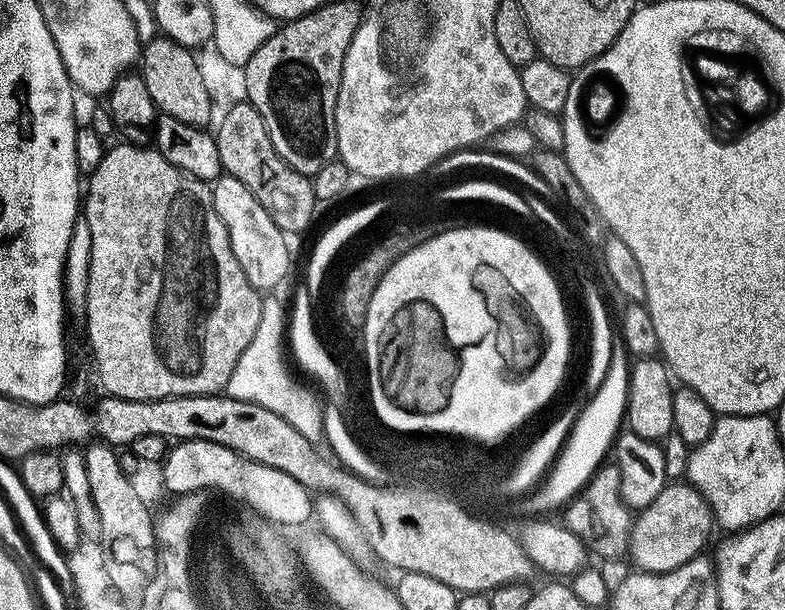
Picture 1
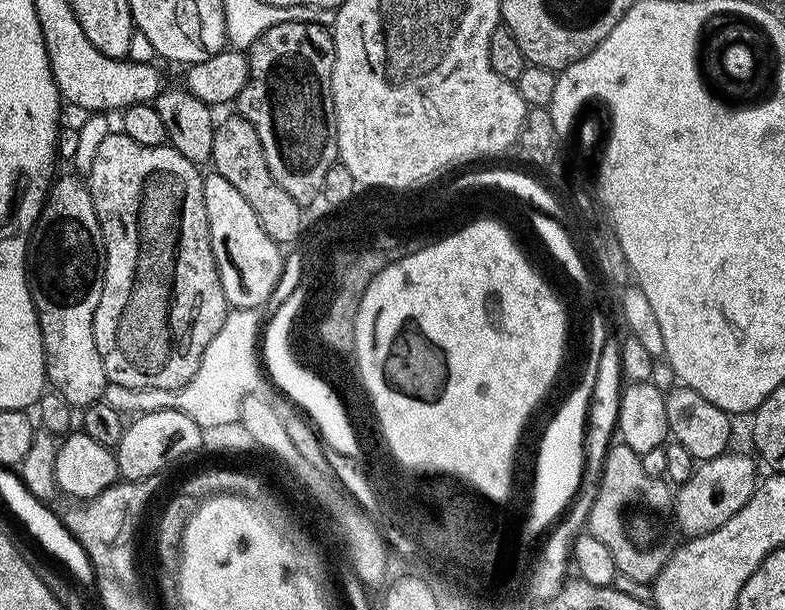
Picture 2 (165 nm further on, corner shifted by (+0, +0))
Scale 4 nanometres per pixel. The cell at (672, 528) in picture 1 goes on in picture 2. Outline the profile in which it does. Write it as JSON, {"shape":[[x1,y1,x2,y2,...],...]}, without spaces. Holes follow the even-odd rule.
{"shape":[[729,450,723,456,697,463,693,467,692,477,686,484,679,485,678,491,675,493,675,527,679,531,681,528,685,532,683,535,691,538,718,530,718,526,730,522,730,518,734,518,734,514,738,514,738,510,742,510,742,506,746,506,746,502,756,489,758,483,757,461,753,460,748,456,743,456,740,452]]}

